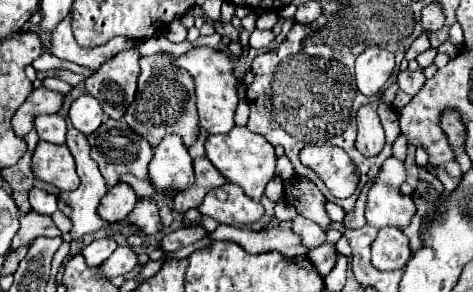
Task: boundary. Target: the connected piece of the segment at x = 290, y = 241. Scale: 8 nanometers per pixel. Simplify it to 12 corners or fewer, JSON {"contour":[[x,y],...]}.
{"contour":[[228,228],[208,234],[258,254],[280,250],[302,256],[306,248],[292,230]]}

